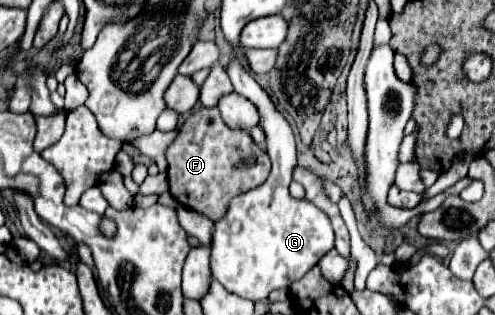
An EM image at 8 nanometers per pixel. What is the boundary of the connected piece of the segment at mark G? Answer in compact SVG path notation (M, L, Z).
M235 55L231 57L231 61L227 65L227 75L229 75L235 91L257 105L259 115L261 115L261 129L267 135L267 153L271 157L273 167L271 167L269 179L261 187L255 187L251 191L245 191L245 193L233 197L227 207L227 213L219 221L215 221L213 239L209 245L211 273L223 287L227 287L231 293L241 295L243 299L265 299L273 289L291 287L293 281L299 281L309 269L313 269L321 261L321 257L335 247L335 233L333 233L333 225L331 225L329 217L319 207L315 207L305 197L295 199L289 193L291 173L293 173L297 155L295 155L295 137L293 137L293 131L291 131L289 123L285 121L283 113L273 105L273 101L263 91L263 87L253 79L251 73L245 71L245 67L239 63L239 59Z

